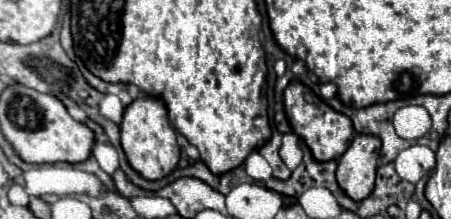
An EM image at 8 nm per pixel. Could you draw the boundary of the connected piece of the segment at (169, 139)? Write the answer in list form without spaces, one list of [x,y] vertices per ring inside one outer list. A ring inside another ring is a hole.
[[[144,95],[132,101],[124,109],[124,117],[120,123],[120,139],[122,139],[122,149],[128,157],[128,163],[144,177],[150,181],[166,177],[180,159],[180,147],[176,143],[176,131],[168,121],[168,109],[160,97]]]

